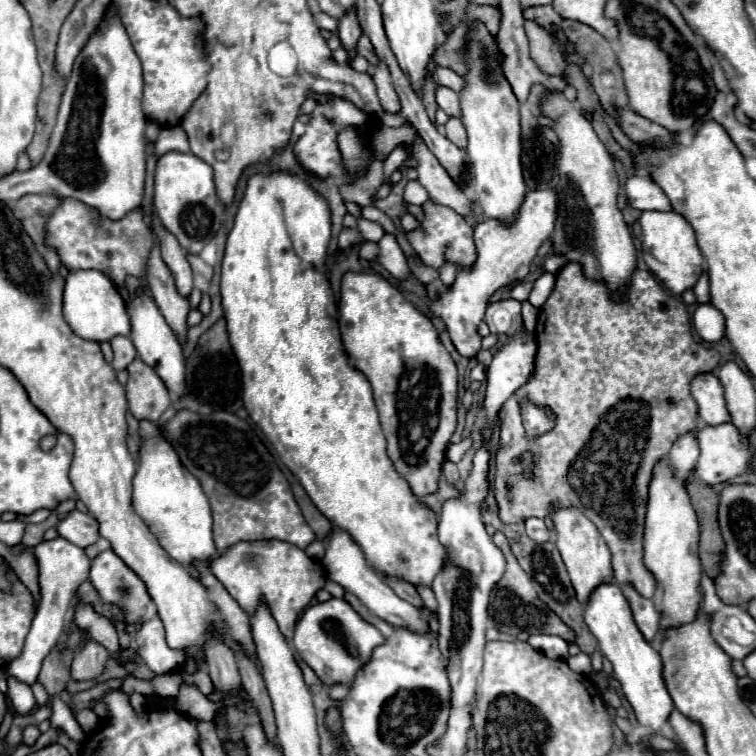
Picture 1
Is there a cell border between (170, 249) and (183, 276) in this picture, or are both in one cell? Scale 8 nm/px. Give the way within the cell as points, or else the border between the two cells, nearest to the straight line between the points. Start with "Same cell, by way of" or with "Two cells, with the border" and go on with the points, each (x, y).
Same cell, by way of (180, 262)

